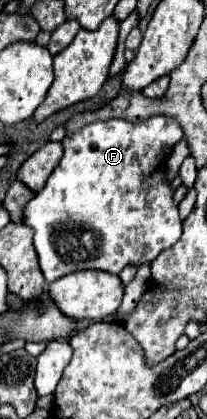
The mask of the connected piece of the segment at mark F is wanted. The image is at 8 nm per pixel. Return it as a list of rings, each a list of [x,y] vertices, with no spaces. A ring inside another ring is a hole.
[[[165,114],[149,116],[133,124],[123,118],[97,120],[63,138],[63,158],[51,172],[41,192],[23,208],[23,222],[33,228],[33,246],[47,282],[77,270],[103,270],[119,274],[125,266],[139,268],[153,262],[159,252],[171,248],[183,232],[179,210],[173,202],[173,190],[167,180],[165,160],[181,140],[183,130],[175,118]]]

